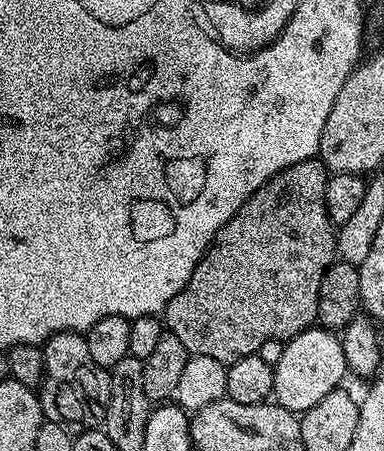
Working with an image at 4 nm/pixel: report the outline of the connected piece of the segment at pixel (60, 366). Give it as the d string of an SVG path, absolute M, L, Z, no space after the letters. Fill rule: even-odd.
M53 332L42 349L45 370L37 395L44 417L72 430L98 429L107 419L111 373L93 362L86 335L78 332Z

